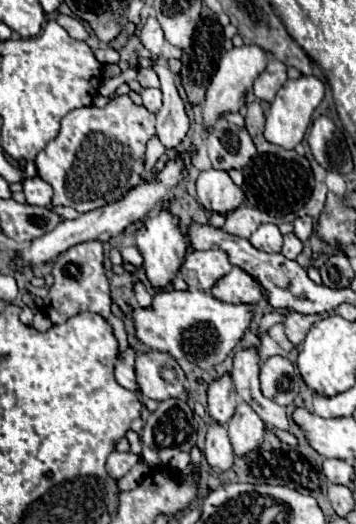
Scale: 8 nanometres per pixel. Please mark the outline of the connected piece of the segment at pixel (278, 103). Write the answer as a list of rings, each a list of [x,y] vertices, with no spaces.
[[[300,77],[296,81],[288,79],[286,85],[278,91],[276,99],[270,103],[270,109],[266,113],[264,139],[284,149],[294,149],[304,139],[306,129],[312,121],[312,113],[320,105],[322,97],[324,97],[324,83],[318,77]]]

